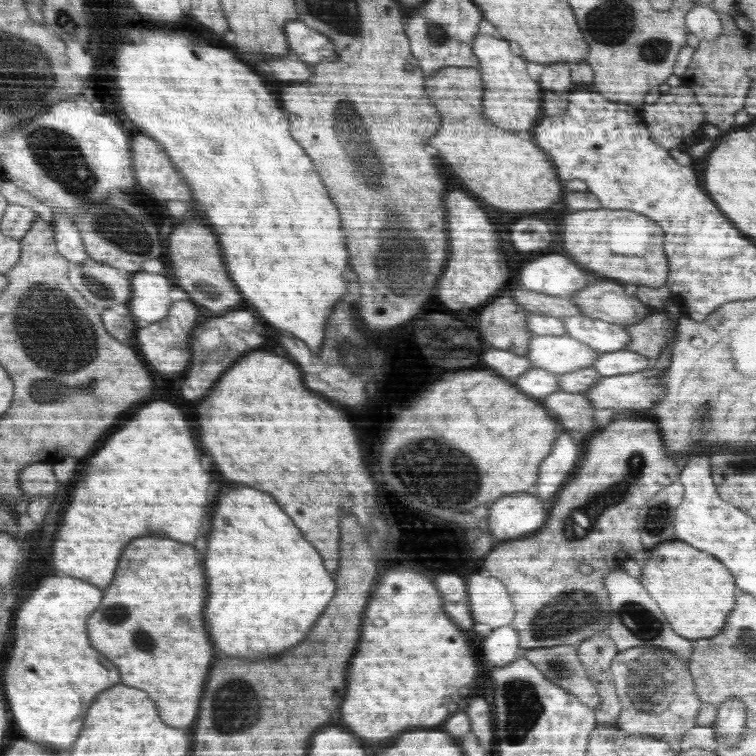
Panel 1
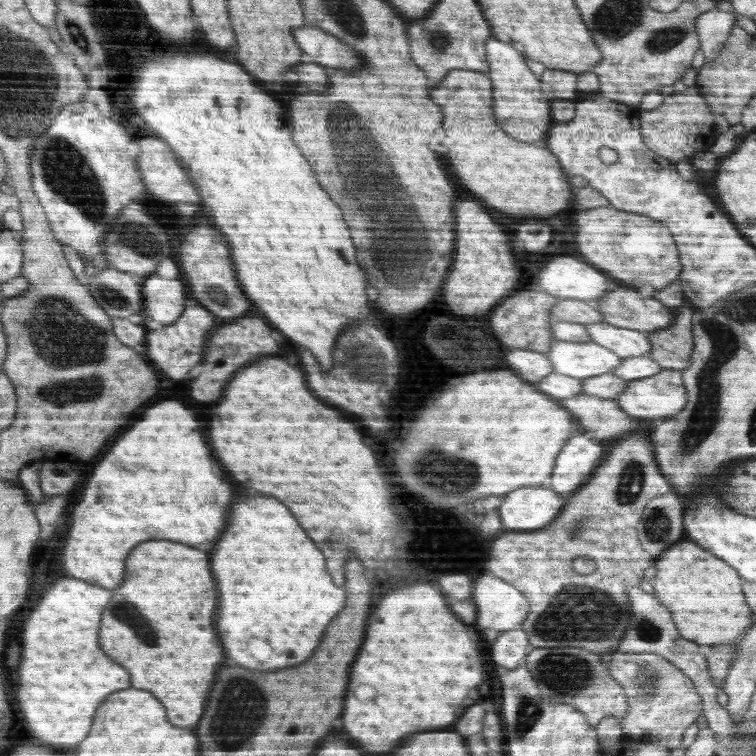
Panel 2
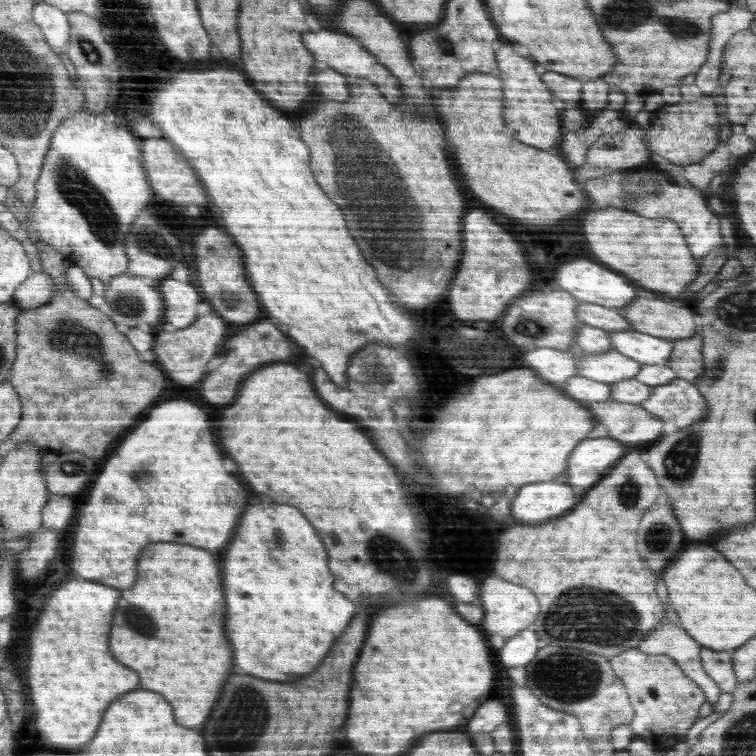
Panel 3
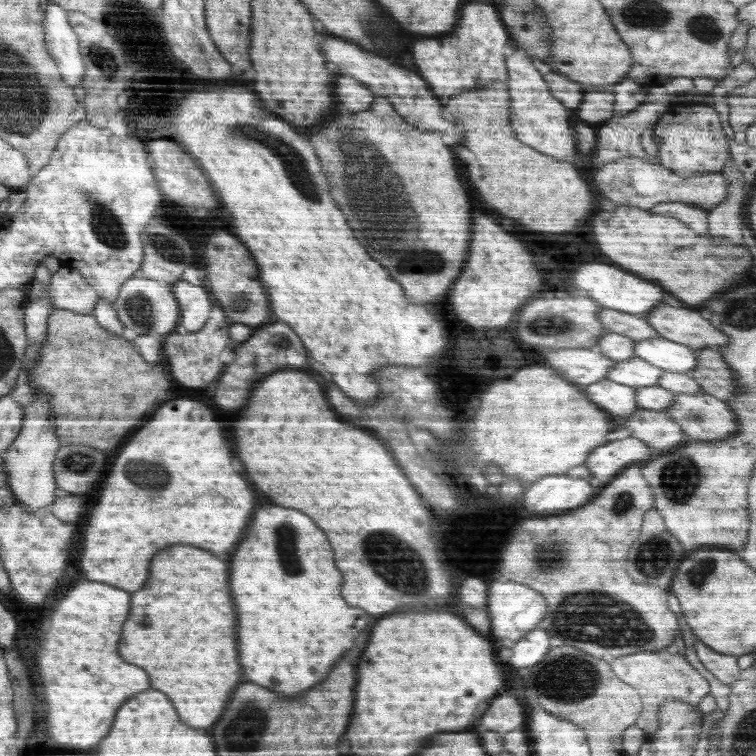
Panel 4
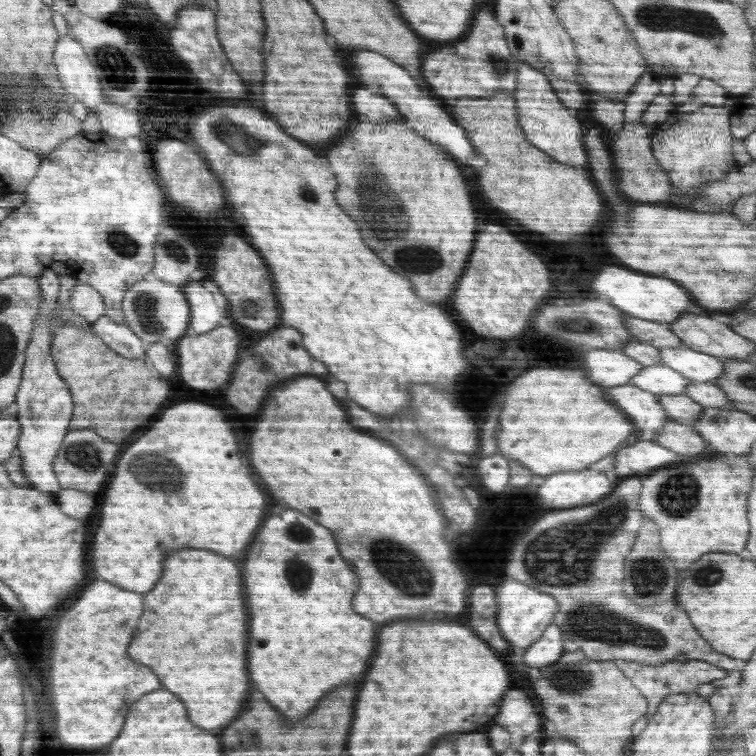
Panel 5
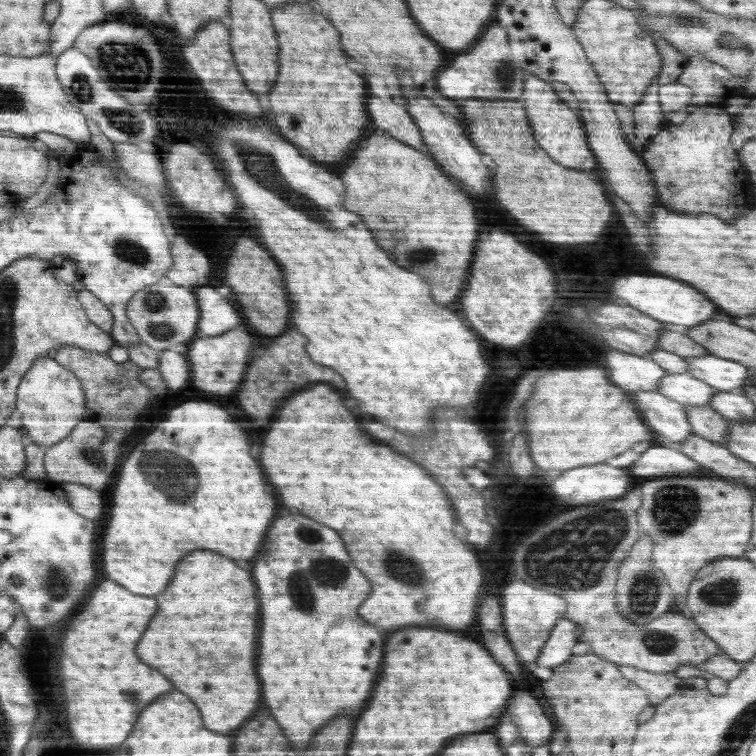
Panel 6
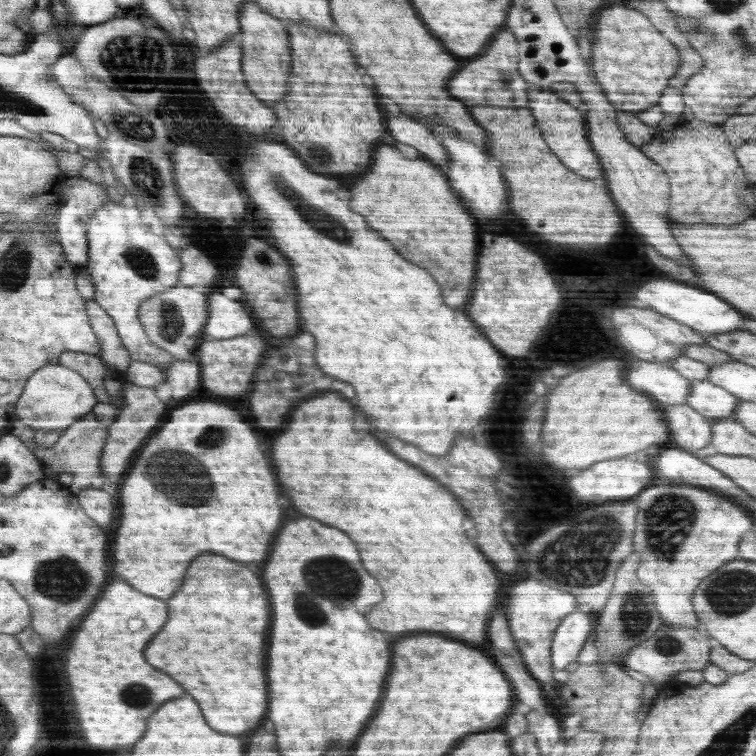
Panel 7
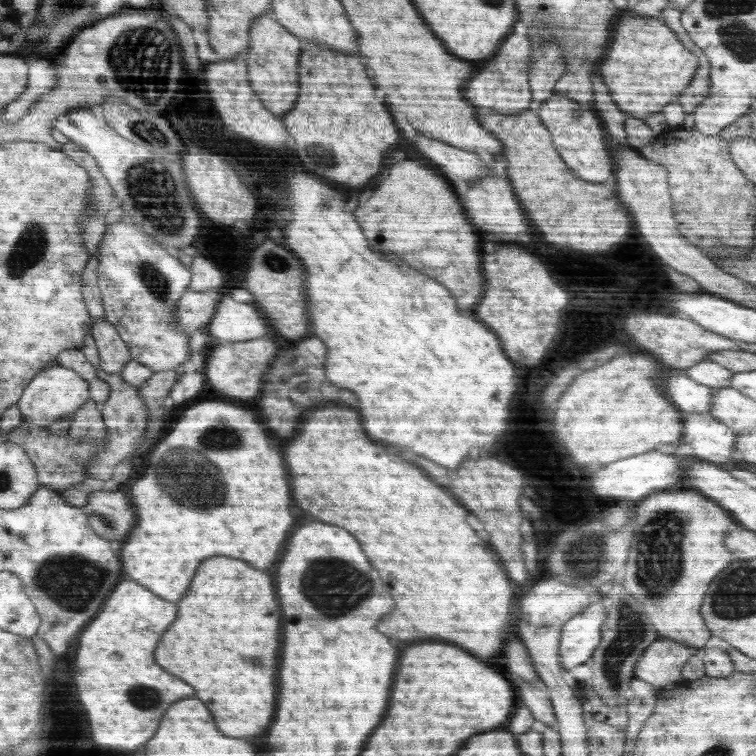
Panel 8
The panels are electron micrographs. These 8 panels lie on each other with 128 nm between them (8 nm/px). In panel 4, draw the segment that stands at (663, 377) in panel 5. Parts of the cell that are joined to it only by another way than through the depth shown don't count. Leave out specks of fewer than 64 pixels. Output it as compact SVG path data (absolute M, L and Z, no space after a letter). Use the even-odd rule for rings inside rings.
M632 357L628 360L616 361L605 378L635 389L643 386L656 386L663 372L661 368L652 366L640 357Z

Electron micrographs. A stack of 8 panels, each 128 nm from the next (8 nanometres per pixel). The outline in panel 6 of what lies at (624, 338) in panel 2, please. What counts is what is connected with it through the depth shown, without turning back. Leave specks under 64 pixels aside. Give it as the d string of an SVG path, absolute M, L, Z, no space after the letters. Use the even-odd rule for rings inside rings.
M714 355L684 358L687 372L716 390L742 392L752 369L746 365Z

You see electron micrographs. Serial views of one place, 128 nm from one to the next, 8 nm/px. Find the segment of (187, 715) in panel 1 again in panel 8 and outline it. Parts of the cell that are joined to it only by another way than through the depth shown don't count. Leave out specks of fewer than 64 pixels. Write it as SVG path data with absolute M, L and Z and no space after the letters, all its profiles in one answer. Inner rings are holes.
M210 558L210 562L198 570L198 578L194 578L190 594L178 602L178 619L163 634L154 658L159 666L170 670L171 674L178 674L178 678L186 678L186 682L198 690L196 698L202 698L202 702L214 710L214 722L218 722L218 730L222 730L222 734L230 734L234 738L256 736L270 726L276 708L274 690L278 690L276 672L280 630L282 614L272 578L236 558Z

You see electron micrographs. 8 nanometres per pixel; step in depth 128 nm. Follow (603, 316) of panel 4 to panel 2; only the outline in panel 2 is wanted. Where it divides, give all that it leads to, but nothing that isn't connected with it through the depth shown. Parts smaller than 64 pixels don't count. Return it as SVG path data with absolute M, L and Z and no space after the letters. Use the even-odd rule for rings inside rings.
M558 299L549 312L558 321L581 325L604 323L595 300Z

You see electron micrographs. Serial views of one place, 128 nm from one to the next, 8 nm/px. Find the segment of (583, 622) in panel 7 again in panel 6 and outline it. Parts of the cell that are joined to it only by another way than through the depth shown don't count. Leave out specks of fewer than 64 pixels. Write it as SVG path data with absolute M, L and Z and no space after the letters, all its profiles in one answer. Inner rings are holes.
M562 618L550 631L550 638L541 648L540 656L535 660L538 666L554 667L564 665L573 657L572 647L578 641L579 628L576 622L568 622L569 618Z

